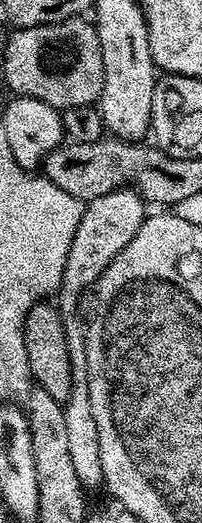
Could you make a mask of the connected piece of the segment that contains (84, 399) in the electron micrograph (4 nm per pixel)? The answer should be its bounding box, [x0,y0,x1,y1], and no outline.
[56,186,146,490]

